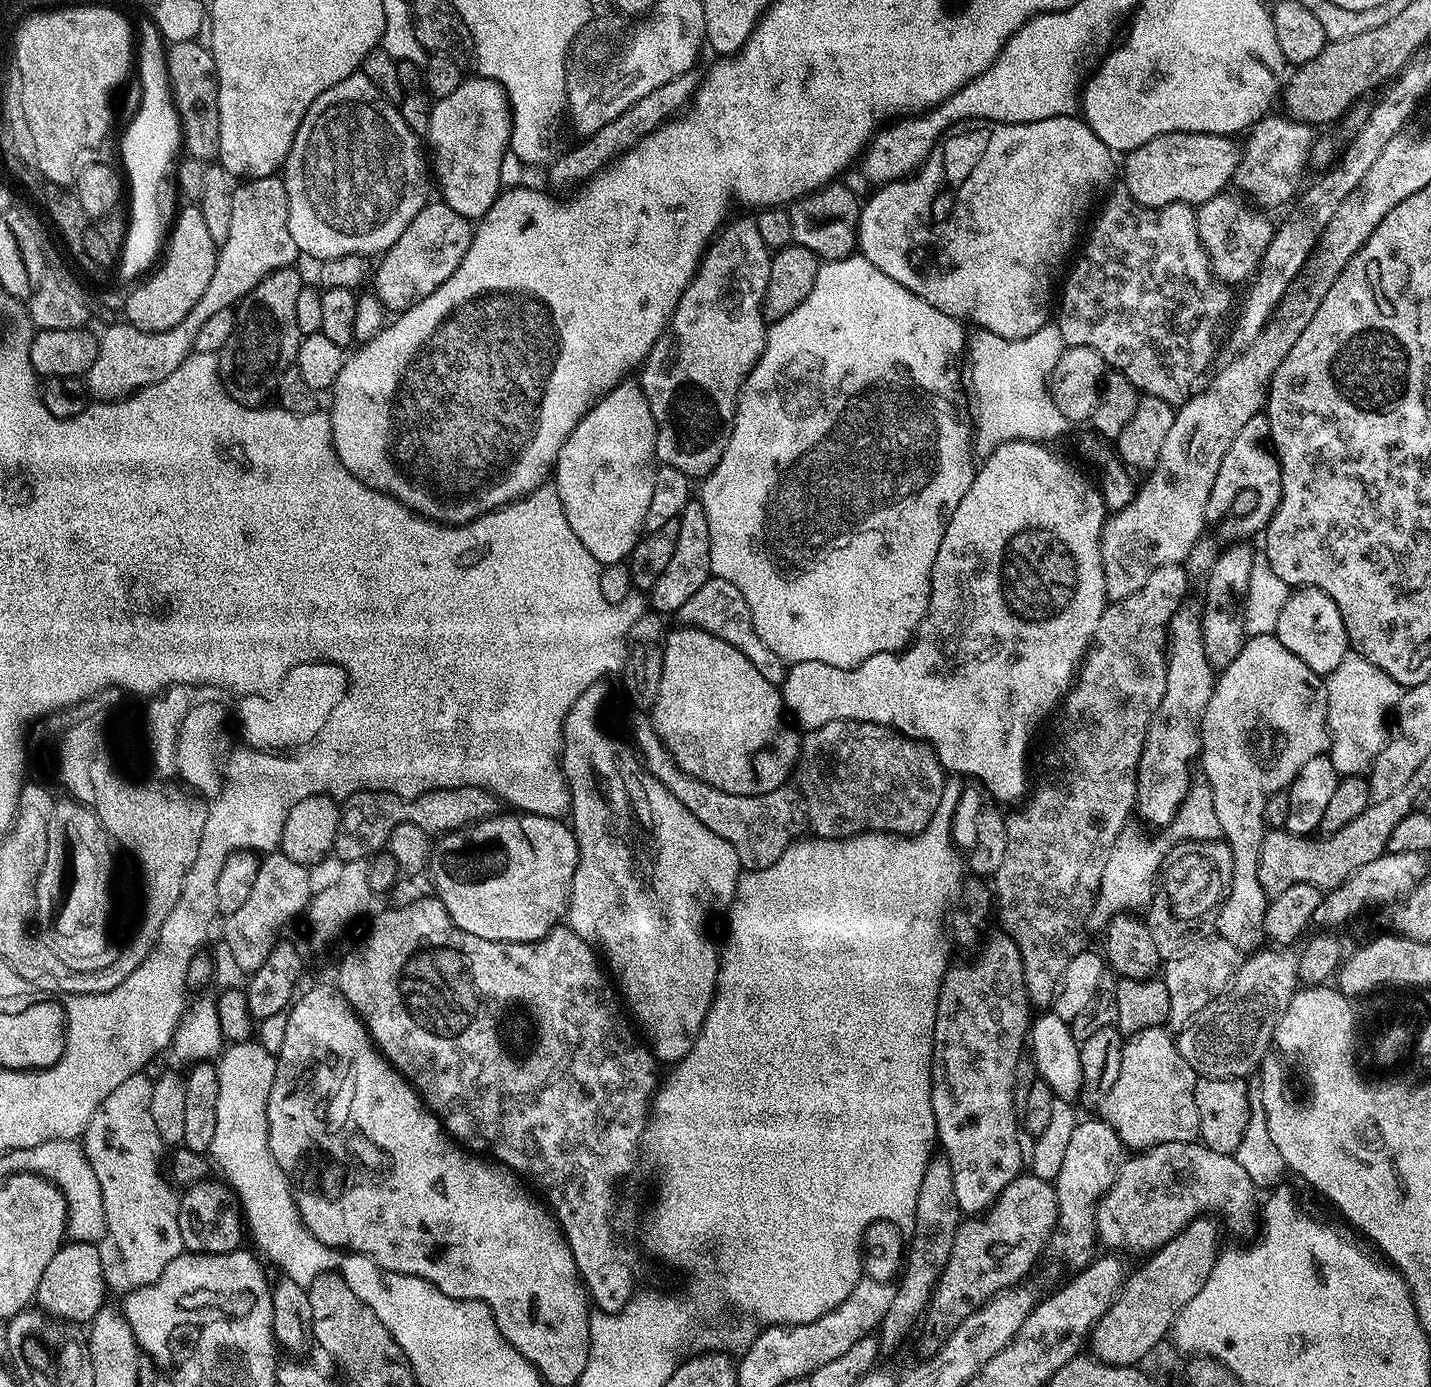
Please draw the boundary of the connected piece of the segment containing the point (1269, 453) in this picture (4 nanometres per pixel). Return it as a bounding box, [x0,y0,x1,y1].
[1204,414,1280,522]

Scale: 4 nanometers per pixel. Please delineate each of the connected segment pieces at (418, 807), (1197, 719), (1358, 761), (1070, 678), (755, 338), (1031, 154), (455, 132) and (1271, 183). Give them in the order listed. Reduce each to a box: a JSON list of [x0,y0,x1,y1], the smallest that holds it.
[[334,786,502,861],[1136,602,1216,829],[1326,654,1401,777],[782,440,1109,805],[638,216,773,478],[856,116,1114,340],[426,78,512,222],[1235,114,1314,210]]

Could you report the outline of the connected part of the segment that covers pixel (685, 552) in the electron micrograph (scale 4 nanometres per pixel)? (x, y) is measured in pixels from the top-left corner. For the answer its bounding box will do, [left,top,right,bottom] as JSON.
[650,499,712,614]

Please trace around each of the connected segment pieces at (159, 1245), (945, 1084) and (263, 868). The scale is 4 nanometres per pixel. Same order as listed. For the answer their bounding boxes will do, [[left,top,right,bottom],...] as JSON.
[[82,1073,185,1288],[932,934,1030,1218],[223,850,314,974]]

